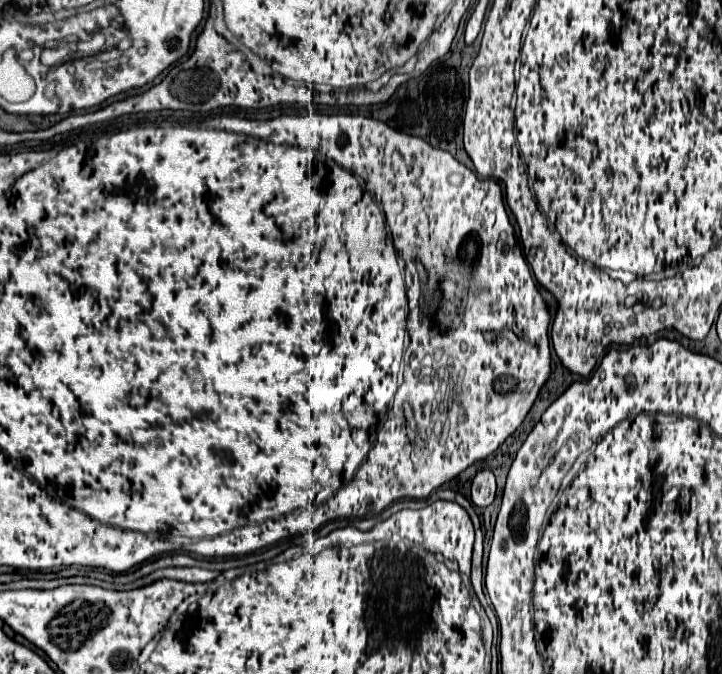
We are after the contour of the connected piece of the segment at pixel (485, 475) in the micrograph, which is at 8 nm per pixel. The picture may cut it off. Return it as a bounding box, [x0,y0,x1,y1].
[472,469,496,507]

